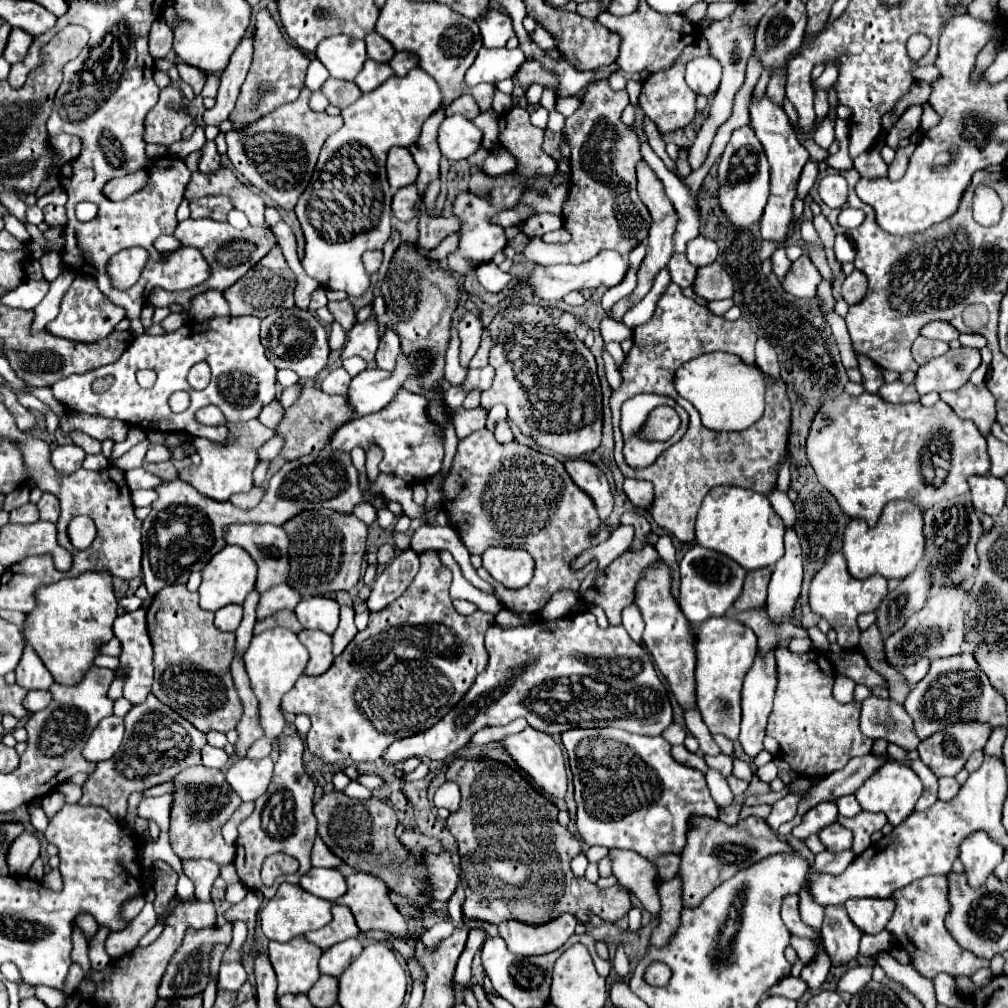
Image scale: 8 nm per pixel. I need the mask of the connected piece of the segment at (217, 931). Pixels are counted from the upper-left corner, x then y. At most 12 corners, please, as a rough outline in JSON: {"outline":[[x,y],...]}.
{"outline":[[232,924],[187,929],[157,989],[187,997],[209,981],[209,951]]}

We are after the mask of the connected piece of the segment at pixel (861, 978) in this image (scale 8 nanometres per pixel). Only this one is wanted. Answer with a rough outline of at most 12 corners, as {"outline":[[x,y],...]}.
{"outline":[[871,965],[851,967],[837,981],[843,995],[857,993],[872,980]]}

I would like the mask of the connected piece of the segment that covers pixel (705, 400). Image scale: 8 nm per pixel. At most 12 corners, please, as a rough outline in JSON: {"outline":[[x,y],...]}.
{"outline":[[729,353],[685,363],[675,389],[713,431],[765,409],[757,367]]}

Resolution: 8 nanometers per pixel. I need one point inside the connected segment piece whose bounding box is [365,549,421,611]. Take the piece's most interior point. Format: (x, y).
(391, 583)

